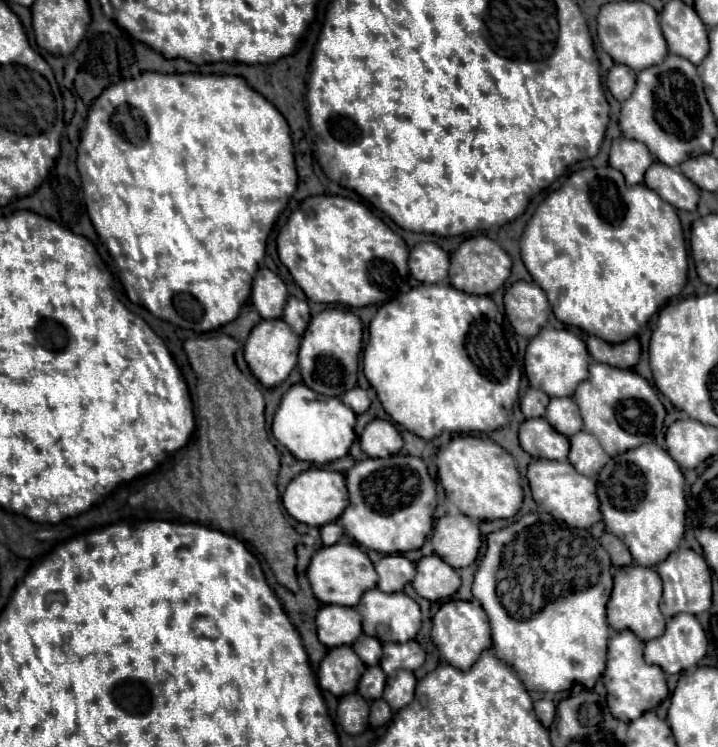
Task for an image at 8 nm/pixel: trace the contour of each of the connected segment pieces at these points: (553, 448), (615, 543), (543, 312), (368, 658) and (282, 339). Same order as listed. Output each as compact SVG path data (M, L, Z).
M538 417L536 421L526 419L520 425L520 445L534 459L566 461L570 451L568 437L556 433L556 429L552 429L542 417Z
M604 533L600 537L600 545L604 545L604 549L608 551L608 555L612 557L612 565L614 567L626 567L632 565L632 555L628 553L626 545L612 533Z
M516 281L506 289L504 309L512 329L522 337L534 337L550 315L546 293L538 285L526 281Z
M360 635L356 639L356 645L352 645L352 649L356 649L356 655L366 665L378 665L380 655L382 655L382 643L376 641L374 637L368 637L368 635Z
M260 321L244 347L244 357L246 363L250 365L250 371L254 373L254 377L264 385L264 387L276 387L280 385L290 371L296 367L298 361L298 347L300 347L300 337L296 337L296 333L292 333L292 329L282 321Z

